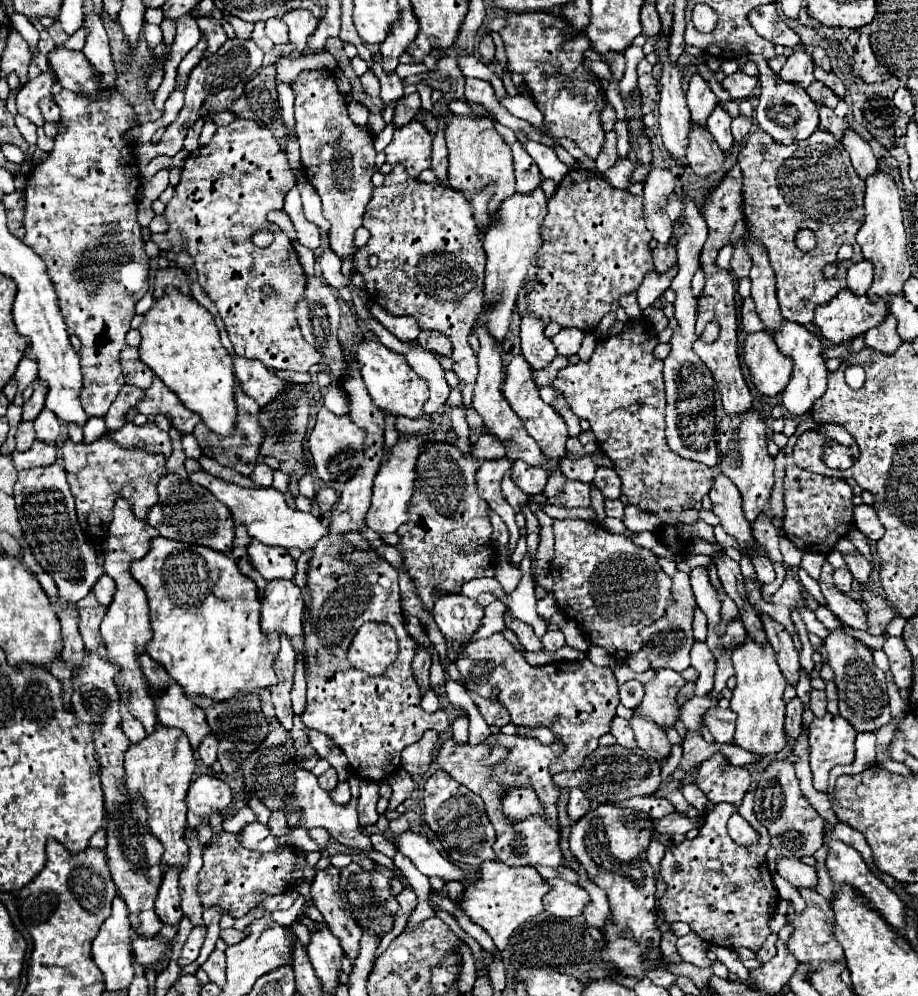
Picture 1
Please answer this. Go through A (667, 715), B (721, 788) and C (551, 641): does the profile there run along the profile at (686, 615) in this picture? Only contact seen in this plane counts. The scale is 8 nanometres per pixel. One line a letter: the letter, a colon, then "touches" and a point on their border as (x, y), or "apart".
A: touches (670, 669)
B: apart
C: apart

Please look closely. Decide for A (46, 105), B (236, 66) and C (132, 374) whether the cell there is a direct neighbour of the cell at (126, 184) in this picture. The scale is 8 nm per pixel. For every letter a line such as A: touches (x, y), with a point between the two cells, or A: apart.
A: touches (58, 108)
B: touches (134, 157)
C: touches (120, 364)

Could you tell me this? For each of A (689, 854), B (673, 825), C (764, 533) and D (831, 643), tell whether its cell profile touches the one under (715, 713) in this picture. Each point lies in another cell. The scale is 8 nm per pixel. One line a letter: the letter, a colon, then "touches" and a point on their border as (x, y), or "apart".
A: apart
B: apart
C: apart
D: apart

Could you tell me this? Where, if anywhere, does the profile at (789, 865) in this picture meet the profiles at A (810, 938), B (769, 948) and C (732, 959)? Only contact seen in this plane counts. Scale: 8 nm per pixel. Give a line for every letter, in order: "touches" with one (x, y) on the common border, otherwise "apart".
A: touches (808, 889)
B: apart
C: apart

